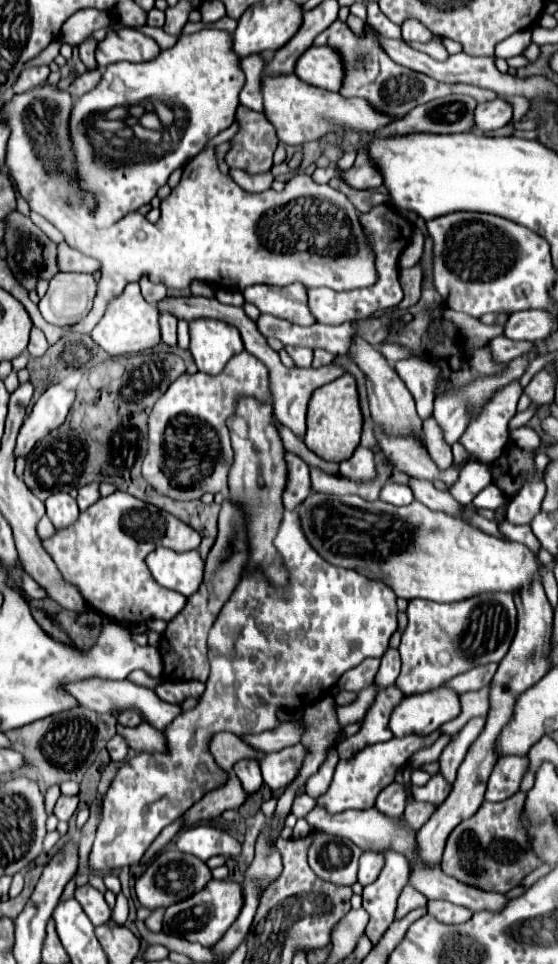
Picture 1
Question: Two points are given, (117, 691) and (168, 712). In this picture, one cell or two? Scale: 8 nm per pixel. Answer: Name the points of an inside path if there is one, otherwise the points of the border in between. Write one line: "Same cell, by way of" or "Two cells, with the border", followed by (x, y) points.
Same cell, by way of (142, 697)

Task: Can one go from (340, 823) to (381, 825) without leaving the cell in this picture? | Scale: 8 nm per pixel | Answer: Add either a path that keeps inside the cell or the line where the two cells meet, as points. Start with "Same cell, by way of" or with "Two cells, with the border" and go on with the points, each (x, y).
Same cell, by way of (361, 828)

